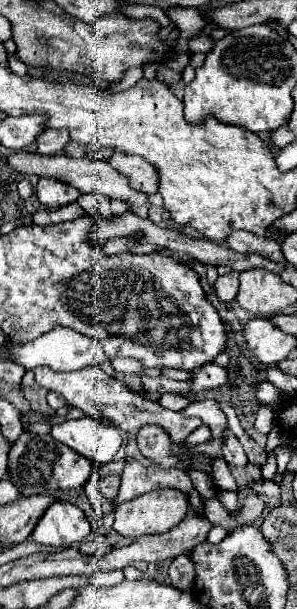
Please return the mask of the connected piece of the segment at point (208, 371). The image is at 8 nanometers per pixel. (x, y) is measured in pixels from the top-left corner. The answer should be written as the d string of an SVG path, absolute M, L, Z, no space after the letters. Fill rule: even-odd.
M206 363L204 367L194 371L194 387L192 389L200 391L200 389L222 387L222 385L226 385L226 379L228 379L228 373L224 367L214 365L214 363Z

